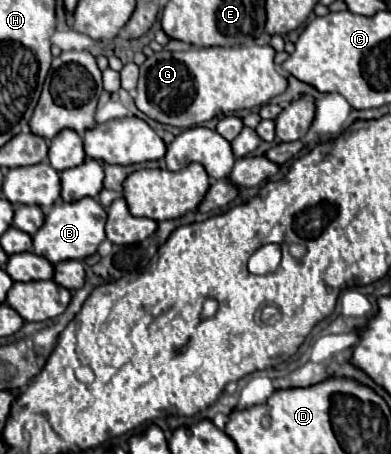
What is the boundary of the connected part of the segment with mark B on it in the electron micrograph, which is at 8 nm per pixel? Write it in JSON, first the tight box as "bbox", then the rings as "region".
{"bbox":[32,197,106,265],"region":[[[86,197],[74,203],[56,203],[48,211],[46,223],[42,225],[42,229],[38,229],[38,233],[32,237],[34,253],[40,257],[46,257],[52,265],[62,261],[72,261],[72,259],[82,261],[94,255],[98,251],[98,245],[106,241],[104,225],[106,225],[106,211],[96,199]]]}

